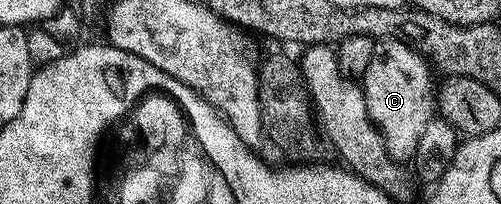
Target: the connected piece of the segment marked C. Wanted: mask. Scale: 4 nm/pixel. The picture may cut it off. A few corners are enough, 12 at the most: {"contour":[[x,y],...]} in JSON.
{"contour":[[405,42],[375,43],[362,77],[386,152],[415,159],[434,117],[429,63]]}

